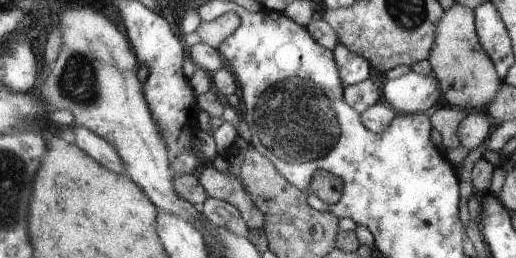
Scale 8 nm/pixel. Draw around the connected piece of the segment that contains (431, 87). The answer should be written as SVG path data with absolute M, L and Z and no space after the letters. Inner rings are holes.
M413 71L387 81L381 92L383 101L397 114L429 114L440 105L442 97L435 77L424 77Z

